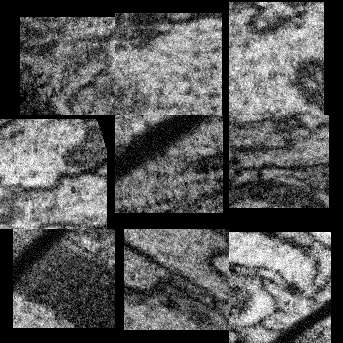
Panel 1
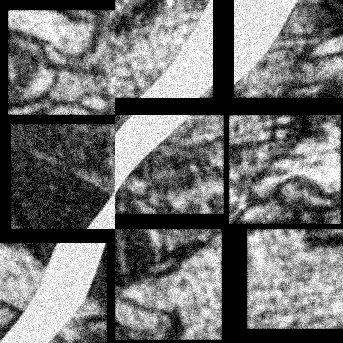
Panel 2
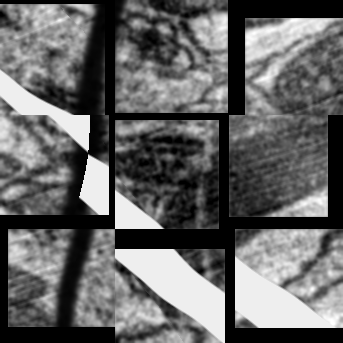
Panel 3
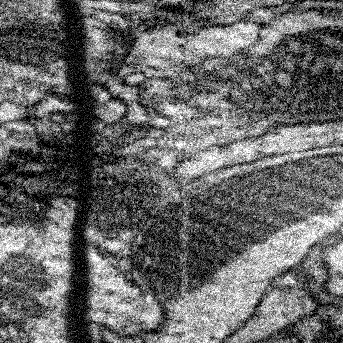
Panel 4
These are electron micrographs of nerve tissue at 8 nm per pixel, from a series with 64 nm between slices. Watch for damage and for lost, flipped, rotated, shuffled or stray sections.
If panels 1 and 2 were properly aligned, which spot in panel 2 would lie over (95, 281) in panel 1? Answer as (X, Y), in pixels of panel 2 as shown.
(57, 196)

